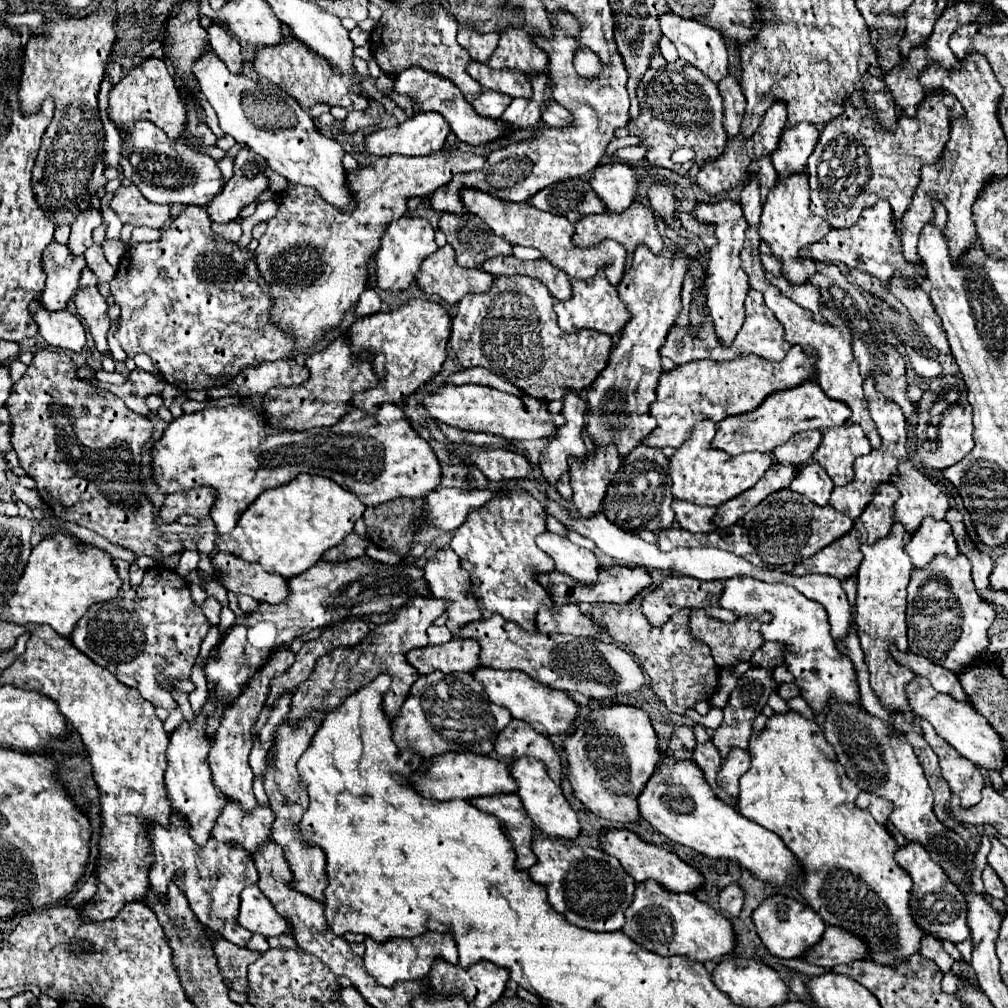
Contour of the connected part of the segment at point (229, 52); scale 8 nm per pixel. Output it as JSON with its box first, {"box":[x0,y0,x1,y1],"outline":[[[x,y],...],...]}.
{"box":[207,24,243,74],"outline":[[[211,24],[207,28],[209,32],[209,44],[213,48],[213,52],[227,64],[227,68],[233,74],[241,74],[243,70],[243,56],[241,56],[241,46],[235,40],[235,36],[231,36],[221,24]]]}

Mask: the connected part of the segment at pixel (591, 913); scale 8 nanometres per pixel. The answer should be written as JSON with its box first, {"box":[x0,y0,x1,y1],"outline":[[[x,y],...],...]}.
{"box":[529,838,635,932],"outline":[[[535,838],[533,852],[537,856],[537,864],[529,868],[529,876],[533,882],[545,886],[549,904],[559,914],[567,916],[567,922],[593,932],[621,930],[621,926],[625,924],[623,912],[633,900],[635,882],[621,868],[619,860],[607,856],[603,850],[565,846],[563,842],[551,838]]]}

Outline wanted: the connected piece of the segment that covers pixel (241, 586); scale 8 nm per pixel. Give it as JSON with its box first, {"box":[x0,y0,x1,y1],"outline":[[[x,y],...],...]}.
{"box":[211,552,287,604],"outline":[[[217,552],[211,558],[211,564],[217,582],[235,594],[247,594],[269,604],[279,604],[287,598],[287,578],[267,572],[259,568],[259,564],[235,560],[235,556],[227,552]]]}

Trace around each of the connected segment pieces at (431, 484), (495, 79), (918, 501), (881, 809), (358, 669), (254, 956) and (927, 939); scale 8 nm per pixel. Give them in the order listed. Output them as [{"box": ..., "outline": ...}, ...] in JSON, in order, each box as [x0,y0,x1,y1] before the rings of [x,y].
[{"box":[153,404,441,534],"outline":[[[381,404],[373,412],[361,412],[359,408],[353,408],[335,426],[321,428],[319,432],[293,432],[287,428],[275,428],[267,422],[267,416],[263,416],[261,410],[245,406],[203,408],[199,412],[175,418],[163,432],[163,438],[153,446],[153,478],[165,494],[195,486],[211,486],[217,490],[211,518],[217,524],[219,534],[231,532],[241,512],[261,494],[261,490],[283,486],[303,472],[337,482],[345,490],[357,494],[367,506],[379,506],[403,496],[425,498],[441,484],[441,466],[435,452],[411,428],[405,412],[397,404]]]},{"box":[467,60,531,96],"outline":[[[471,60],[469,66],[467,66],[467,72],[485,88],[485,90],[497,90],[497,92],[503,92],[503,94],[509,94],[509,96],[531,96],[531,84],[527,80],[527,76],[523,72],[515,72],[515,70],[509,70],[509,68],[503,68],[503,70],[495,70],[495,68],[489,68],[487,64],[483,62],[477,62],[477,60]]]},{"box":[891,460,949,532],"outline":[[[911,460],[899,462],[899,474],[895,474],[891,482],[901,492],[901,498],[895,502],[895,518],[907,528],[907,532],[915,532],[923,516],[933,514],[939,520],[945,518],[949,496],[937,482],[931,482],[921,470],[917,470]]]},{"box":[855,792,893,824],"outline":[[[861,792],[855,802],[859,804],[859,808],[869,810],[869,812],[873,814],[873,818],[875,818],[877,822],[881,822],[881,824],[885,824],[885,820],[887,820],[889,814],[891,814],[891,808],[893,808],[891,800],[881,798],[881,796],[875,796],[875,794],[871,794],[871,792]]]},{"box":[289,596,451,724],"outline":[[[413,596],[411,600],[407,600],[407,604],[395,608],[395,610],[389,610],[393,614],[393,618],[385,624],[377,624],[359,644],[349,646],[349,648],[341,646],[341,648],[335,648],[333,652],[321,656],[317,660],[317,666],[315,666],[313,674],[309,676],[309,680],[299,684],[299,688],[293,694],[291,716],[289,716],[291,724],[295,724],[299,720],[299,716],[307,716],[307,712],[311,712],[311,708],[325,708],[325,712],[337,708],[343,702],[343,698],[347,698],[347,694],[369,684],[377,674],[383,674],[383,672],[391,674],[391,678],[393,678],[393,684],[383,700],[385,714],[389,718],[393,718],[395,712],[399,712],[399,704],[403,704],[403,698],[407,698],[411,684],[419,676],[419,672],[415,672],[415,668],[407,662],[405,654],[411,648],[429,644],[427,628],[435,622],[437,616],[447,612],[449,604],[451,604],[449,600],[435,598],[435,596]]]},{"box":[209,932,261,994],"outline":[[[211,932],[209,938],[213,942],[213,952],[215,952],[215,958],[217,958],[217,964],[219,964],[225,984],[237,992],[243,992],[243,994],[249,992],[247,966],[253,964],[255,960],[259,960],[261,952],[235,946],[215,932]]]},{"box":[920,934,955,974],"outline":[[[926,934],[921,940],[920,954],[933,960],[939,966],[943,974],[950,972],[955,962],[949,954],[945,952],[941,941],[929,934]]]}]

